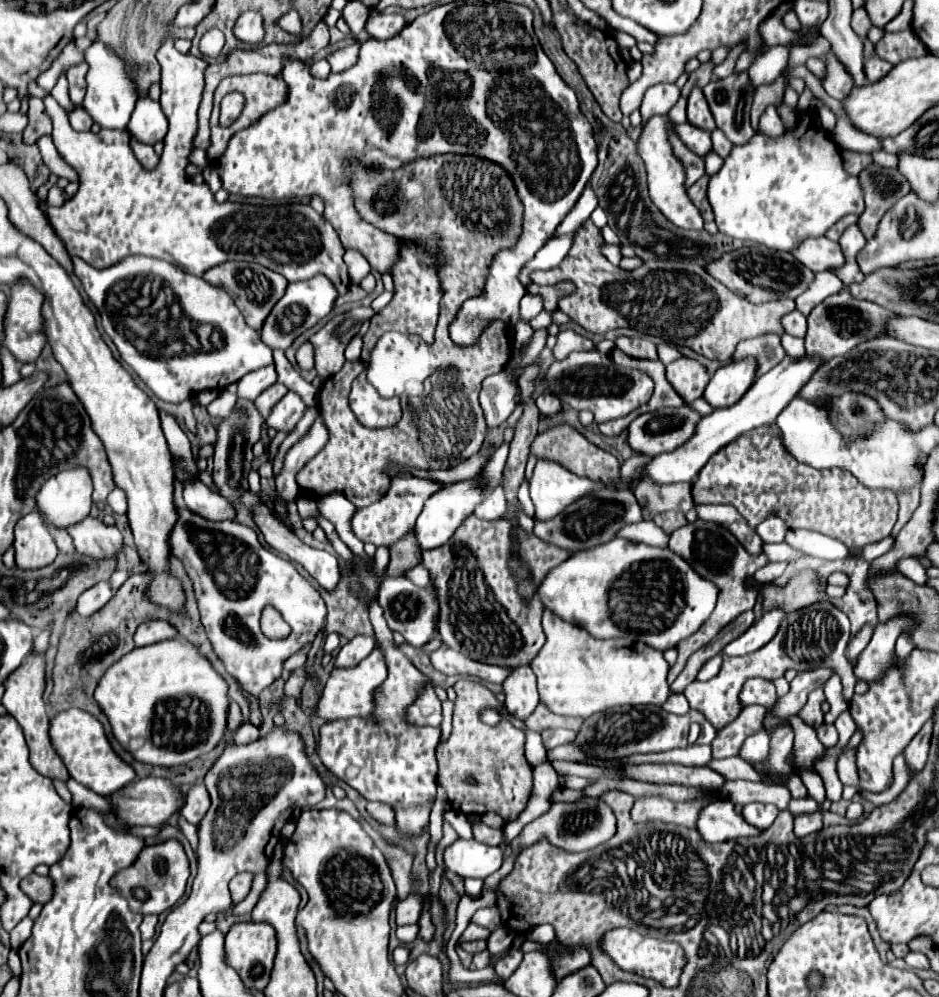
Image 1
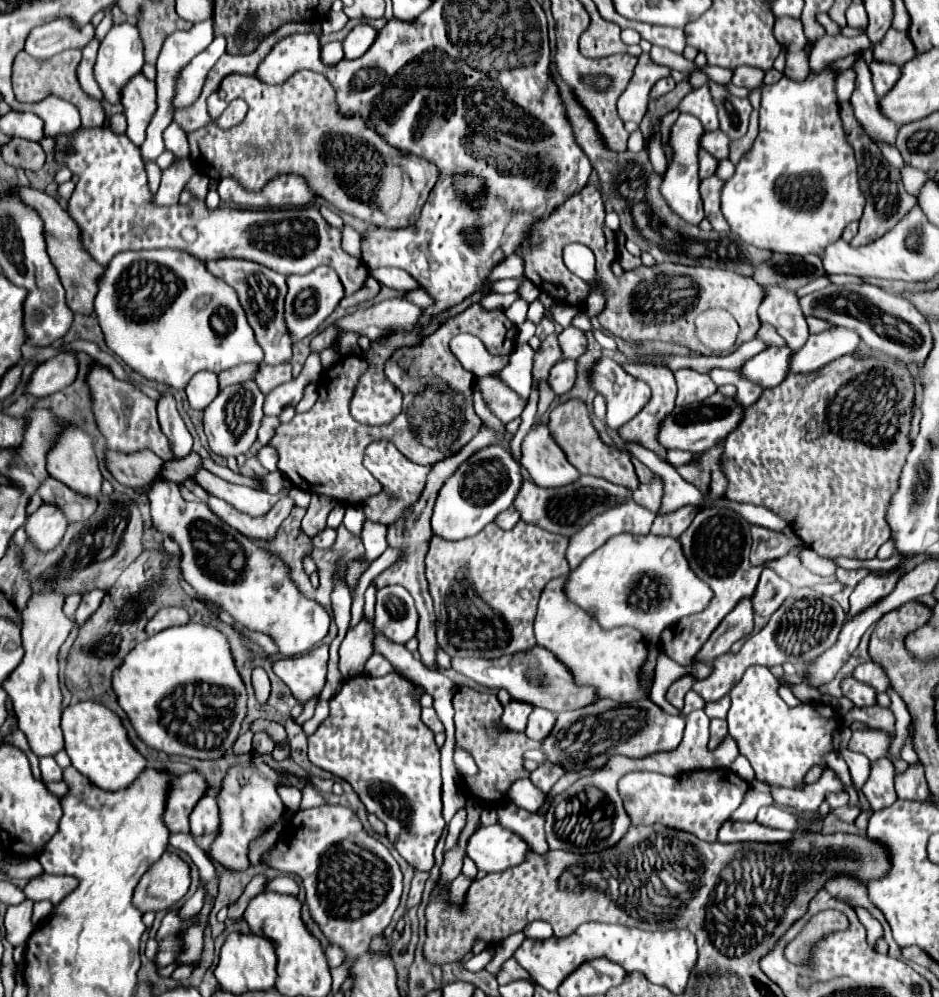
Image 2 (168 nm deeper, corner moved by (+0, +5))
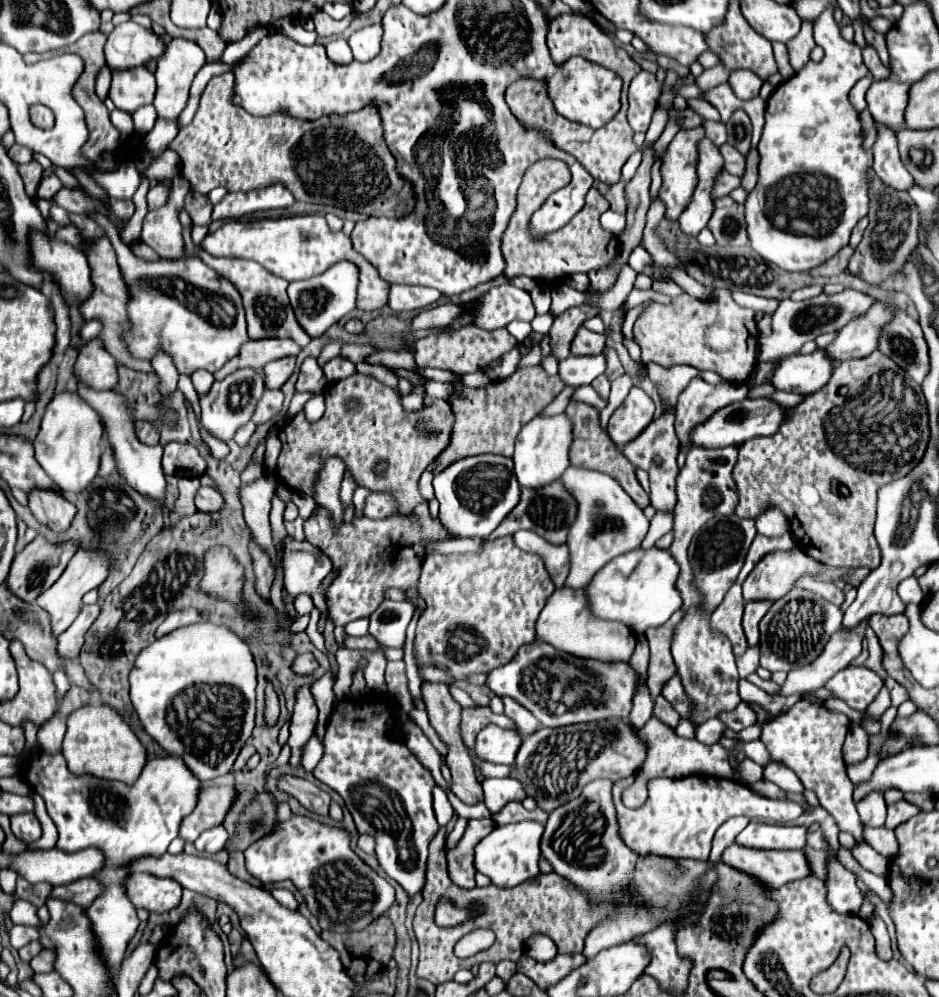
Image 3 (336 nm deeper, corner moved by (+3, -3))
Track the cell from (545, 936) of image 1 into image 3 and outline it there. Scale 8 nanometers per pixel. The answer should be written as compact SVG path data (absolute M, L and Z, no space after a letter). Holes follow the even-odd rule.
M531 935L525 941L525 955L533 957L535 961L549 961L557 955L557 947L547 935Z

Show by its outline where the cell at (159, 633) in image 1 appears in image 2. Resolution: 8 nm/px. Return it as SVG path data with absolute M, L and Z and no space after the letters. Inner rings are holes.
M166 607L166 609L160 609L152 619L150 623L146 625L146 633L148 635L156 635L168 627L176 627L176 625L186 625L190 621L190 615L184 607Z

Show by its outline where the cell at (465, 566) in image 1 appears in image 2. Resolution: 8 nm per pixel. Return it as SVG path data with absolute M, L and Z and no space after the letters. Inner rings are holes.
M520 521L512 531L504 531L496 523L490 523L482 529L482 533L460 541L446 541L442 537L432 537L430 549L426 553L426 581L428 591L434 599L438 645L450 657L486 657L486 659L514 655L518 651L532 649L536 645L532 625L540 593L548 581L570 573L566 561L566 549L568 549L568 537L554 535L550 531L538 529L536 525L526 525L524 521Z

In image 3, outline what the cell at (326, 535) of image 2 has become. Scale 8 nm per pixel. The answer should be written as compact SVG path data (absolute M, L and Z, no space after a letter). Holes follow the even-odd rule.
M287 541L285 543L285 591L291 593L293 597L301 595L301 593L309 593L313 597L313 603L321 609L321 625L319 629L323 627L323 621L325 621L325 601L323 601L323 595L321 595L321 581L323 577L333 569L333 563L331 559L321 551L317 549L315 545L303 541L303 543L297 543L297 541Z

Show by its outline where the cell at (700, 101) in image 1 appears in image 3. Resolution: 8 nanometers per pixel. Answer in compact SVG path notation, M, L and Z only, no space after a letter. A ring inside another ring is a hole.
M703 121L701 127L705 129L705 137L709 137L715 145L723 145L725 143L727 133L725 133L725 125L721 121Z

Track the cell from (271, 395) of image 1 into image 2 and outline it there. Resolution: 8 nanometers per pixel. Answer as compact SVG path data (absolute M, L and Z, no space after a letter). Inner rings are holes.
M282 363L282 365L262 365L258 375L256 375L256 383L262 389L262 393L270 393L274 387L286 383L292 379L292 365L290 363Z

